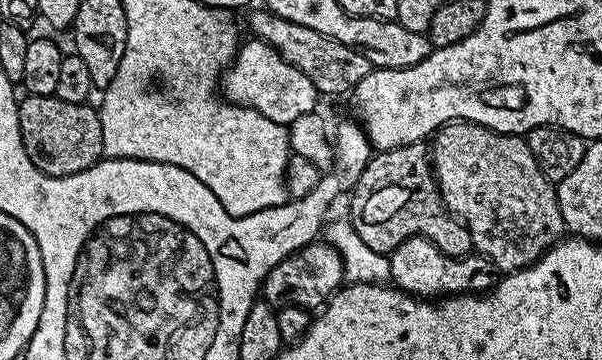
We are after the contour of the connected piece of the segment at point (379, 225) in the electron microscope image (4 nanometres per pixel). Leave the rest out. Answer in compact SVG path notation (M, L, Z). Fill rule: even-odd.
M424 142L403 145L399 149L377 151L363 169L359 181L354 185L349 199L348 222L353 224L355 233L363 240L367 249L375 249L375 253L388 255L403 241L421 235L433 242L447 257L463 258L473 251L471 233L445 208L441 200L441 192L437 189L437 178L433 176L431 151Z

